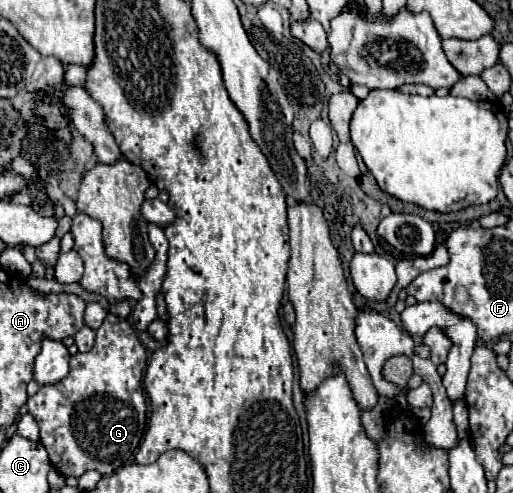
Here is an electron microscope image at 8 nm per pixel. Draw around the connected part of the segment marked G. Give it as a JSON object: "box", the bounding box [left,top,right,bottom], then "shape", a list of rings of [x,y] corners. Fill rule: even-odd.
{"box":[28,311,146,477],"shape":[[[108,311],[102,327],[96,331],[96,343],[88,353],[76,353],[70,359],[70,373],[54,383],[42,385],[40,391],[28,397],[28,411],[38,419],[40,441],[44,443],[50,461],[64,477],[80,477],[94,469],[102,475],[112,475],[136,453],[146,431],[146,395],[142,375],[146,369],[146,347],[140,343],[128,319]]]}

